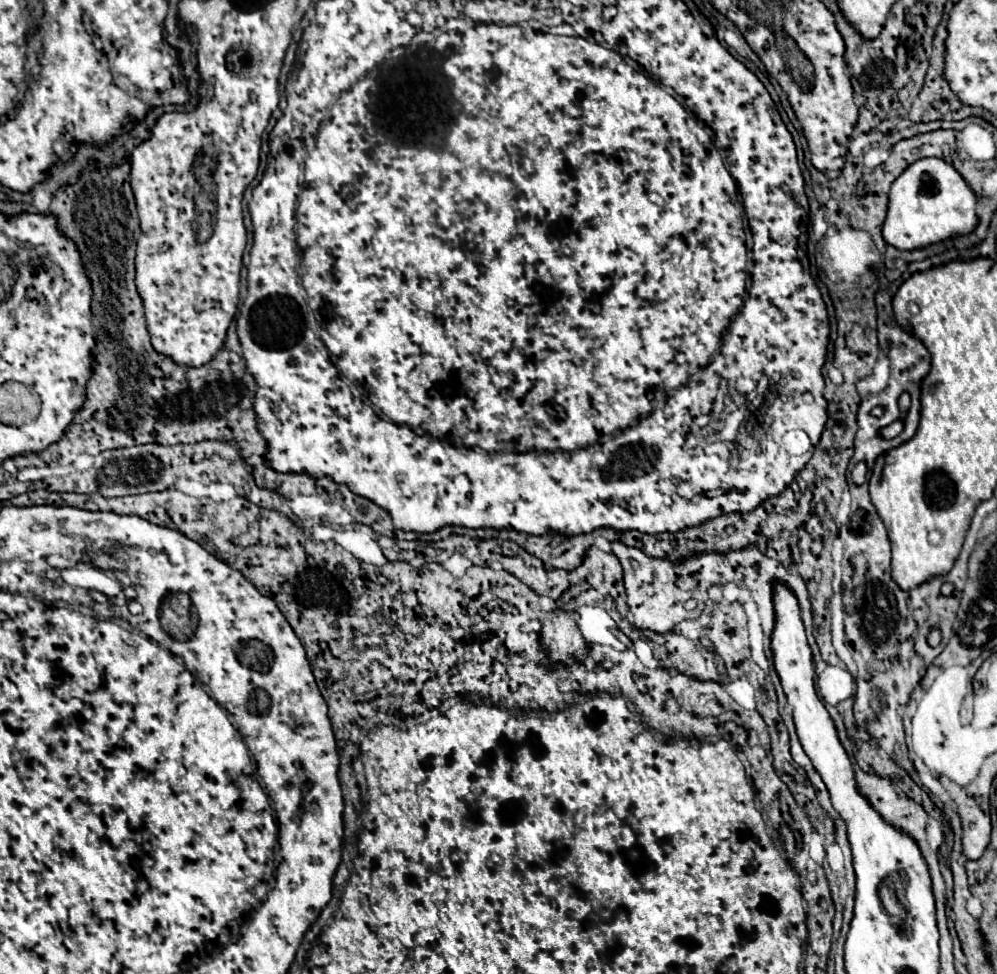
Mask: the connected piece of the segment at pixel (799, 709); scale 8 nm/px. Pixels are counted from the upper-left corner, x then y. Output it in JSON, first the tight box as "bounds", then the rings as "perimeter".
{"bounds":[771,585,857,791],"perimeter":[[[785,585],[775,587],[775,613],[777,613],[777,621],[775,621],[771,649],[775,655],[775,667],[781,677],[787,701],[793,707],[793,719],[795,719],[795,727],[797,727],[801,745],[803,745],[805,753],[809,755],[809,759],[813,761],[815,769],[825,779],[825,785],[829,791],[857,791],[851,761],[839,743],[835,725],[829,717],[823,701],[817,697],[815,683],[813,683],[813,677],[815,677],[813,657],[811,657],[811,649],[807,645],[803,623],[801,623],[799,605],[797,605],[795,595]]]}

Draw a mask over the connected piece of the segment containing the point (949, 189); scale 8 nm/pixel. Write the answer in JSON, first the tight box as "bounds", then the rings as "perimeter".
{"bounds":[883,159,977,249],"perimeter":[[[919,159],[909,165],[893,183],[889,211],[883,225],[883,239],[897,249],[921,249],[951,237],[969,235],[977,227],[977,197],[965,179],[943,159]]]}

